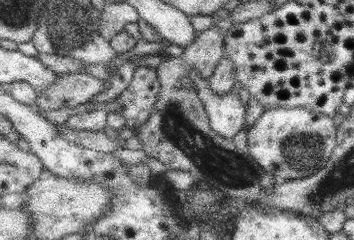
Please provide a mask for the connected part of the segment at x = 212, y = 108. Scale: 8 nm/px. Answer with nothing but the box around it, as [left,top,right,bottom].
[189,69,248,139]

